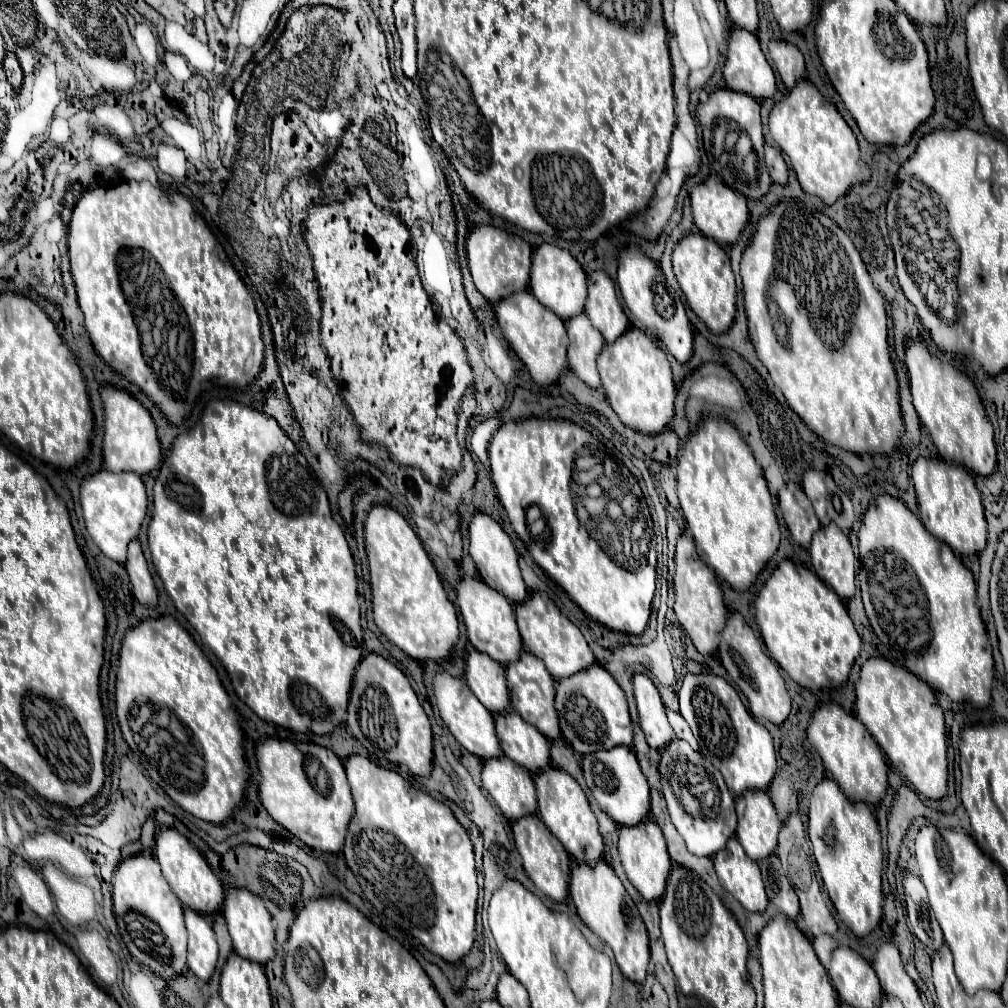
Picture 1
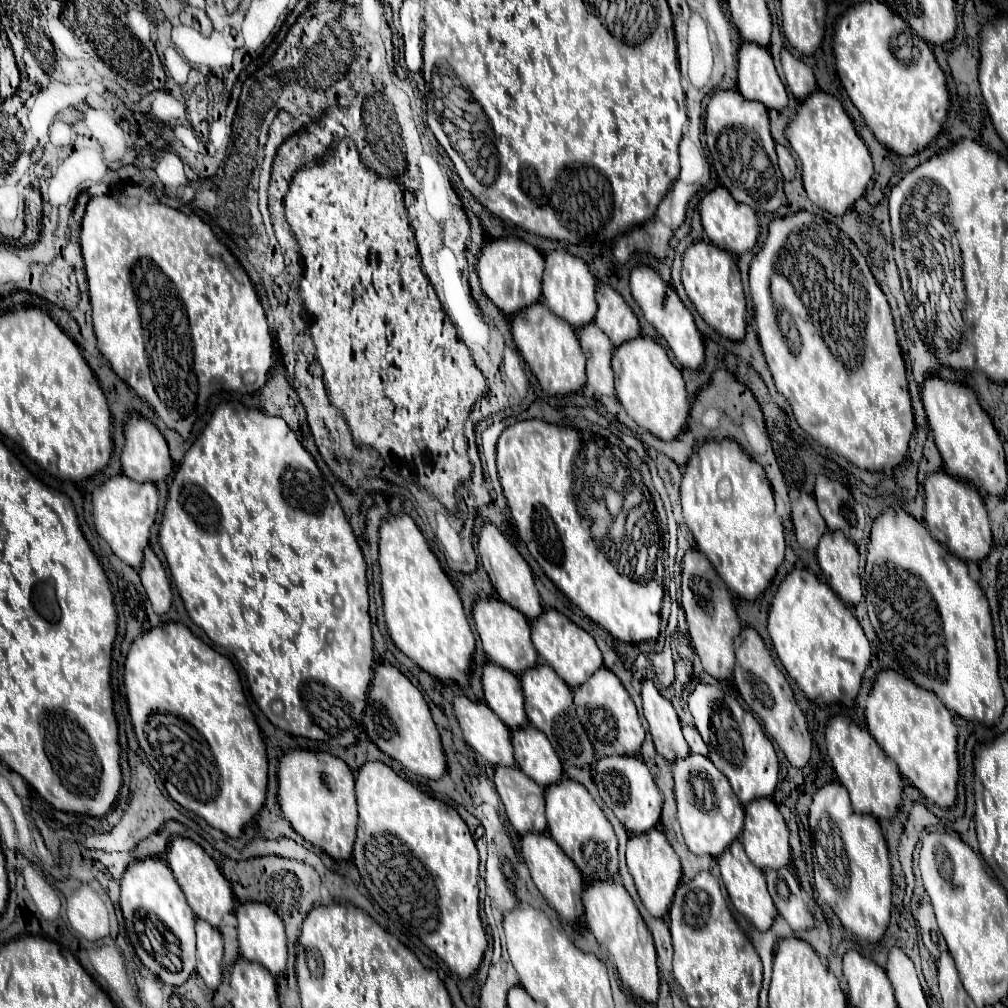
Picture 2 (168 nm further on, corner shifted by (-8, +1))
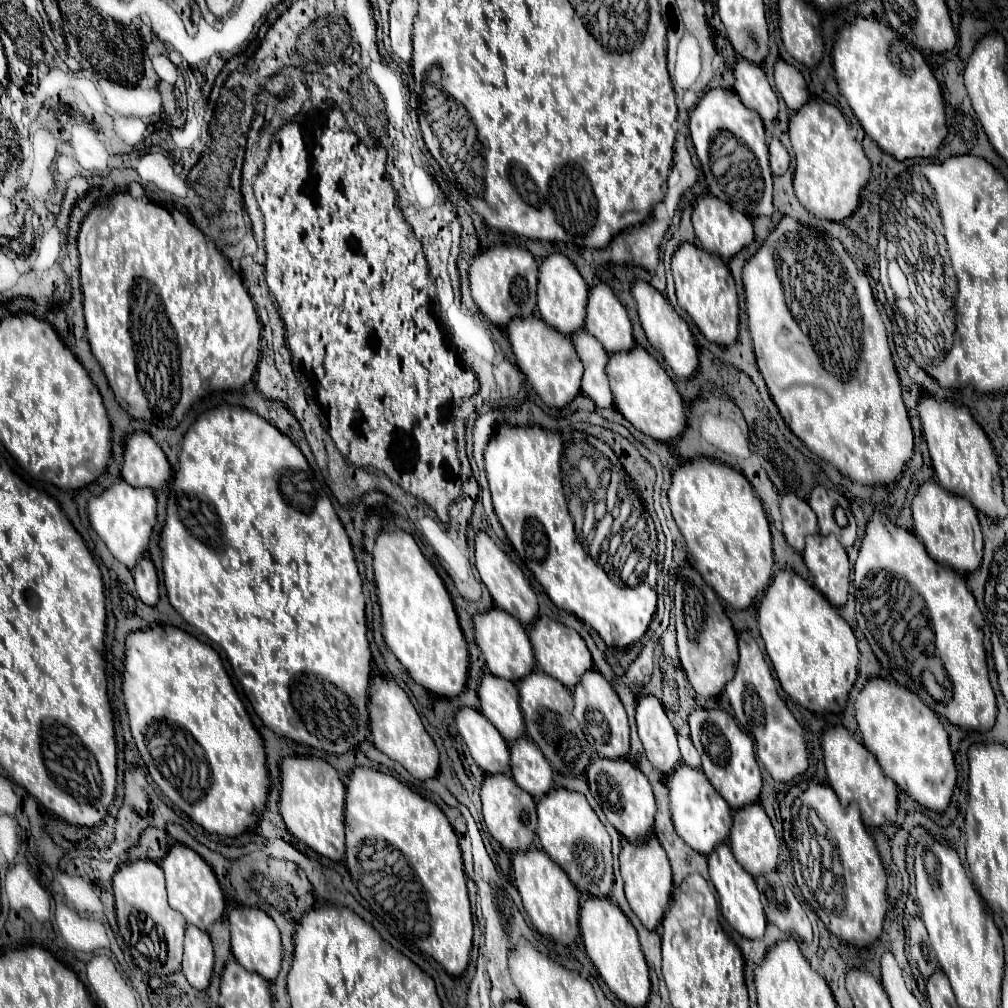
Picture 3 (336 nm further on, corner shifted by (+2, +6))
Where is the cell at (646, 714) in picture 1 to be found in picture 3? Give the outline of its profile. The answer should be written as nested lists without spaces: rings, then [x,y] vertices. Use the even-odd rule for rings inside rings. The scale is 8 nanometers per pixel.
[[[643,696],[637,702],[637,730],[649,762],[669,774],[679,766],[681,756],[677,748],[677,732],[669,722],[663,704],[655,696]]]

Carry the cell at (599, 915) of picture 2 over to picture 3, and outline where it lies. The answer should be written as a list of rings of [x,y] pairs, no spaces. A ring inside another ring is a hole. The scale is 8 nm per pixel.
[[[585,898],[581,902],[579,928],[583,936],[585,950],[595,964],[597,972],[609,986],[609,990],[629,1006],[645,1006],[649,1002],[649,966],[641,952],[639,936],[631,920],[619,908],[617,902],[609,898]]]

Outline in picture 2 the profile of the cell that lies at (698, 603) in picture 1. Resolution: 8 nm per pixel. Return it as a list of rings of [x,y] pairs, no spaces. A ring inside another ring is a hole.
[[[689,549],[683,557],[681,607],[687,617],[691,645],[695,649],[695,653],[699,655],[705,673],[715,677],[717,681],[731,681],[731,673],[735,669],[733,639],[739,635],[741,623],[735,613],[727,585],[723,585],[721,577],[715,573],[715,569],[707,561],[707,557],[703,557],[703,553],[699,553],[695,549]]]

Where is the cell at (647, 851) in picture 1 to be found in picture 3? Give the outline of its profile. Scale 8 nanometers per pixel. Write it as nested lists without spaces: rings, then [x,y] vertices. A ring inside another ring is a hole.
[[[643,838],[639,842],[623,840],[619,862],[621,862],[621,876],[625,880],[625,896],[631,910],[639,916],[645,928],[655,930],[657,924],[661,922],[661,916],[665,914],[665,908],[669,906],[671,888],[673,888],[671,864],[665,850],[661,848],[657,838]]]

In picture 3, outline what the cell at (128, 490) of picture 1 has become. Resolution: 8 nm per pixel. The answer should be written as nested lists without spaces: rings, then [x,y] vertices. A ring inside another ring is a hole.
[[[119,478],[115,484],[105,488],[99,496],[93,496],[89,500],[87,512],[93,530],[107,544],[109,552],[127,568],[133,568],[137,564],[137,558],[147,550],[149,536],[157,518],[155,492],[151,488],[135,488]]]

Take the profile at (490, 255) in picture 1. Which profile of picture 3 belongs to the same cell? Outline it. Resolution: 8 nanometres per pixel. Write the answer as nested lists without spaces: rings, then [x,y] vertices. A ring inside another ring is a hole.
[[[505,244],[481,250],[469,268],[471,296],[481,312],[495,324],[507,326],[515,316],[531,316],[535,312],[537,288],[537,262],[529,250],[511,248]]]

